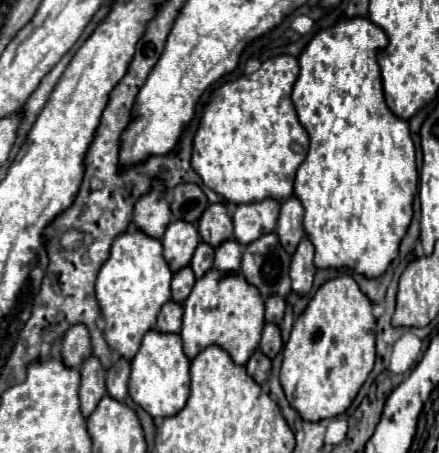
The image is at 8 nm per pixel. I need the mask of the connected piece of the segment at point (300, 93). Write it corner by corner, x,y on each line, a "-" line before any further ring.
354,16
354,18
342,18
338,20
332,28
320,30
302,50
302,54
298,56
298,64
300,64
300,74
298,80
294,84
292,90
292,102
296,106
298,112
298,120
302,122
302,126
306,128
308,136
310,136
310,150
306,160
300,164
296,178
294,178
294,194
296,198
302,202
304,206
304,230
306,236
312,240
314,244
314,266
316,268
352,268
360,274
364,274
366,278
376,278
380,274
386,272
388,264
398,256
398,246
402,236
406,234
406,228
412,220
412,202
418,190
418,170
416,170
416,158
414,158
414,144
410,138
410,130
408,130
408,122
398,118
384,102
384,94
382,94
382,78
380,78
380,66
376,60
378,50
386,48
386,34
382,34
382,30
378,30
378,26
374,26
374,22
370,22
370,18
362,18
362,16

